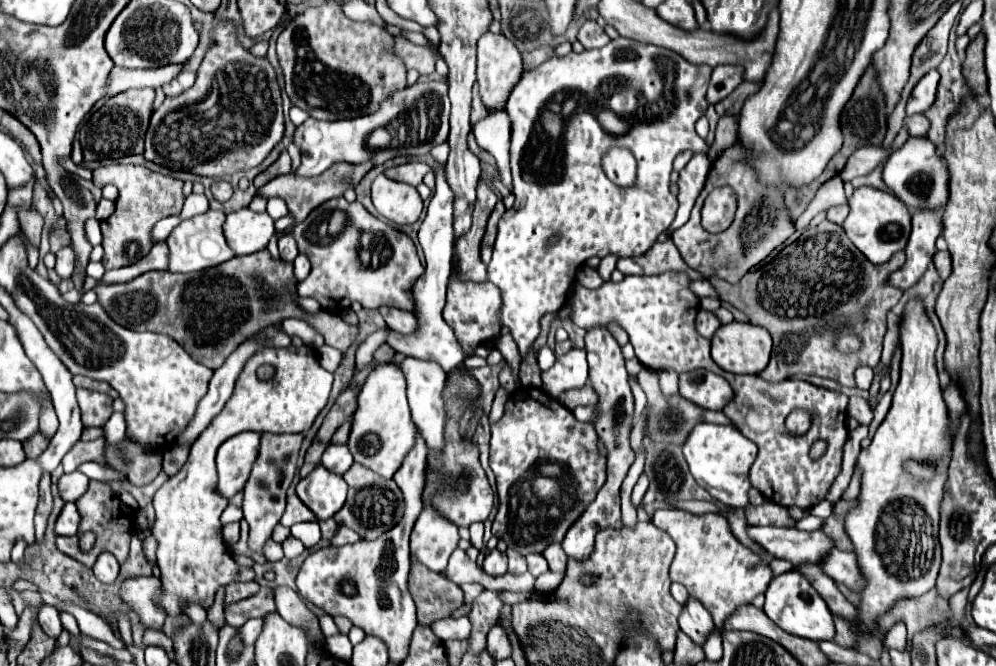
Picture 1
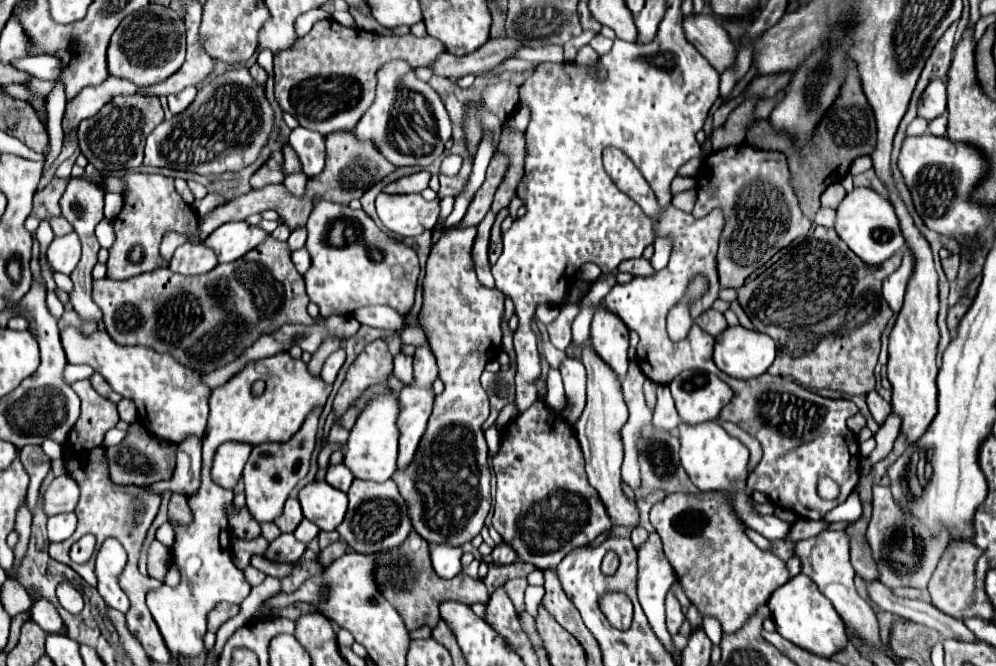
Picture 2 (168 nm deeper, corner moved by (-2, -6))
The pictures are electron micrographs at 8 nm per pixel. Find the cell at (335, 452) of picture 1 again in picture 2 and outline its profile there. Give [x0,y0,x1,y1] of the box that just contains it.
[326,464,354,492]

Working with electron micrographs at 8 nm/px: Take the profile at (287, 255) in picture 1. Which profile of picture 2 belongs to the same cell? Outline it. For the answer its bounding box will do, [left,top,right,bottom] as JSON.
[288,228,306,250]

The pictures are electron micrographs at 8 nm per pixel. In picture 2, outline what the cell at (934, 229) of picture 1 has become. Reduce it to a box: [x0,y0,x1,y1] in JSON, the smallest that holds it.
[884,250,914,312]

